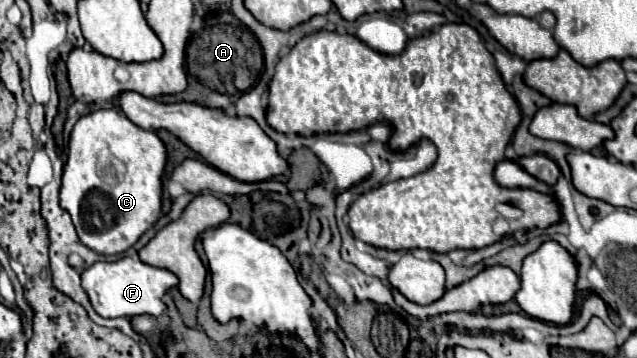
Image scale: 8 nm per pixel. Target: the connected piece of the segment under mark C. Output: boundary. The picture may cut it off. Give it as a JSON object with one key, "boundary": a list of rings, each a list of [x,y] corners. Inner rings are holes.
{"boundary":[[[99,109],[95,113],[81,117],[75,123],[71,133],[69,159],[63,171],[63,185],[61,185],[61,207],[71,213],[71,219],[81,243],[101,255],[125,253],[131,245],[135,245],[137,239],[145,231],[149,231],[161,215],[161,191],[163,191],[161,175],[165,169],[165,163],[167,163],[167,149],[163,141],[153,131],[141,129],[135,123],[131,123],[121,111]],[[103,149],[109,149],[113,161],[115,159],[121,161],[123,167],[121,169],[117,167],[109,169],[109,165],[107,169],[101,167],[99,155]]]}

